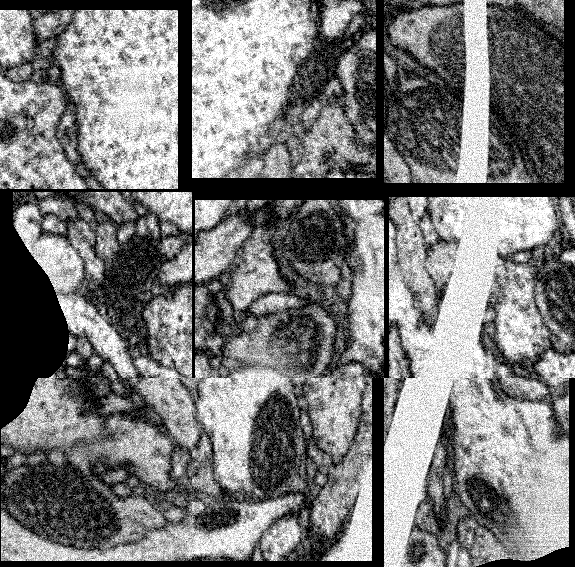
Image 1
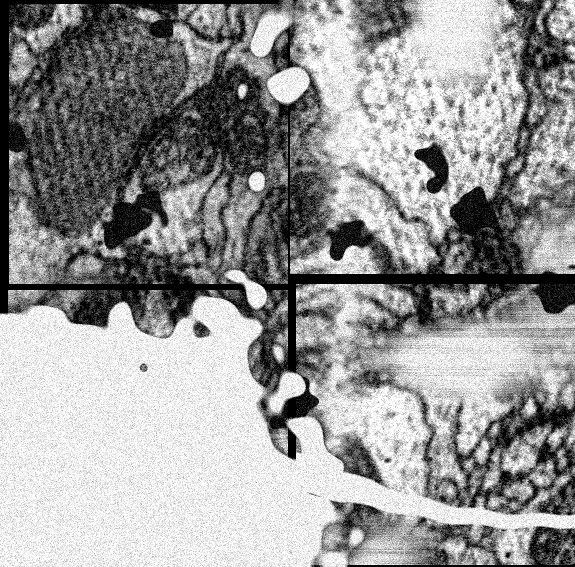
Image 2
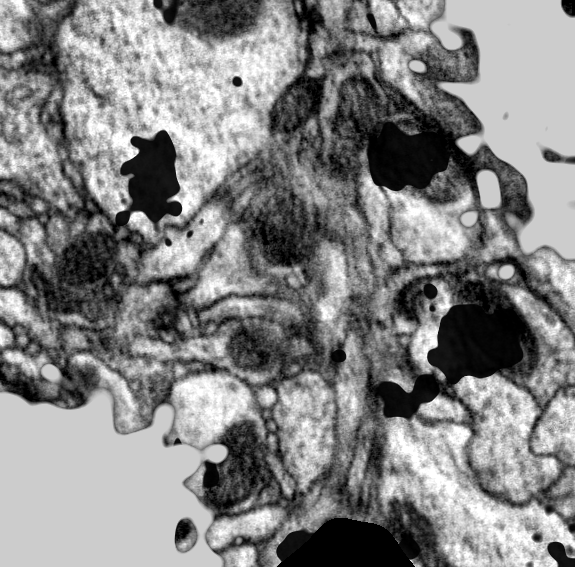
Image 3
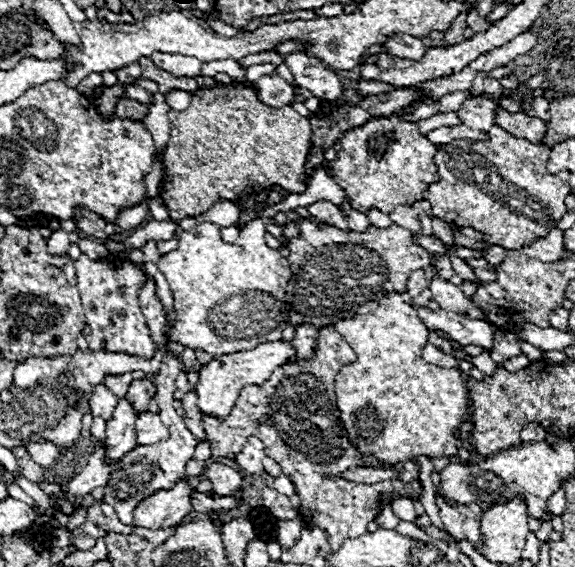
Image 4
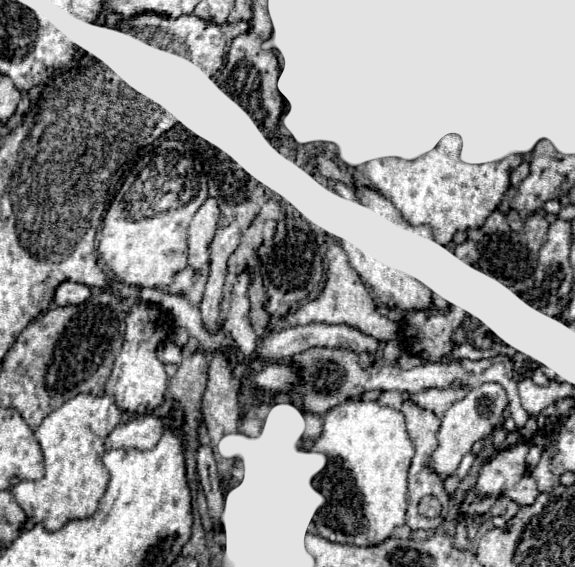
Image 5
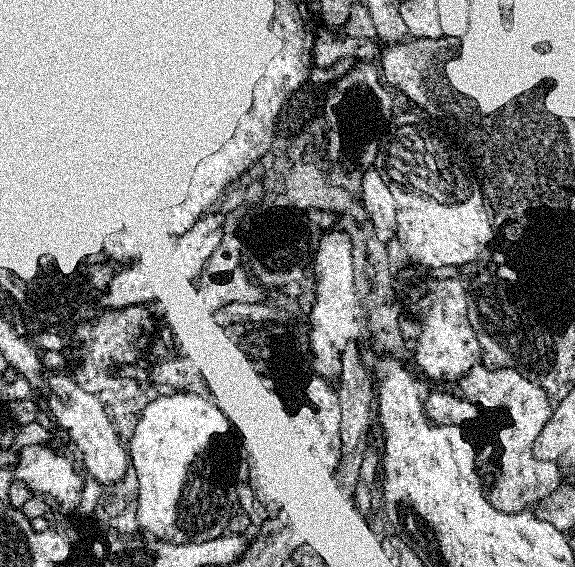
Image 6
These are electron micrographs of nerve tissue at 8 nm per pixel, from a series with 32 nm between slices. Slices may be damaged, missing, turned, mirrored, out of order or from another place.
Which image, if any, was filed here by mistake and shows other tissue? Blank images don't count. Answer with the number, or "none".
4

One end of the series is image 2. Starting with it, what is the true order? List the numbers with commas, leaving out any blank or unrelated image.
2, 5, 3, 6, 1

